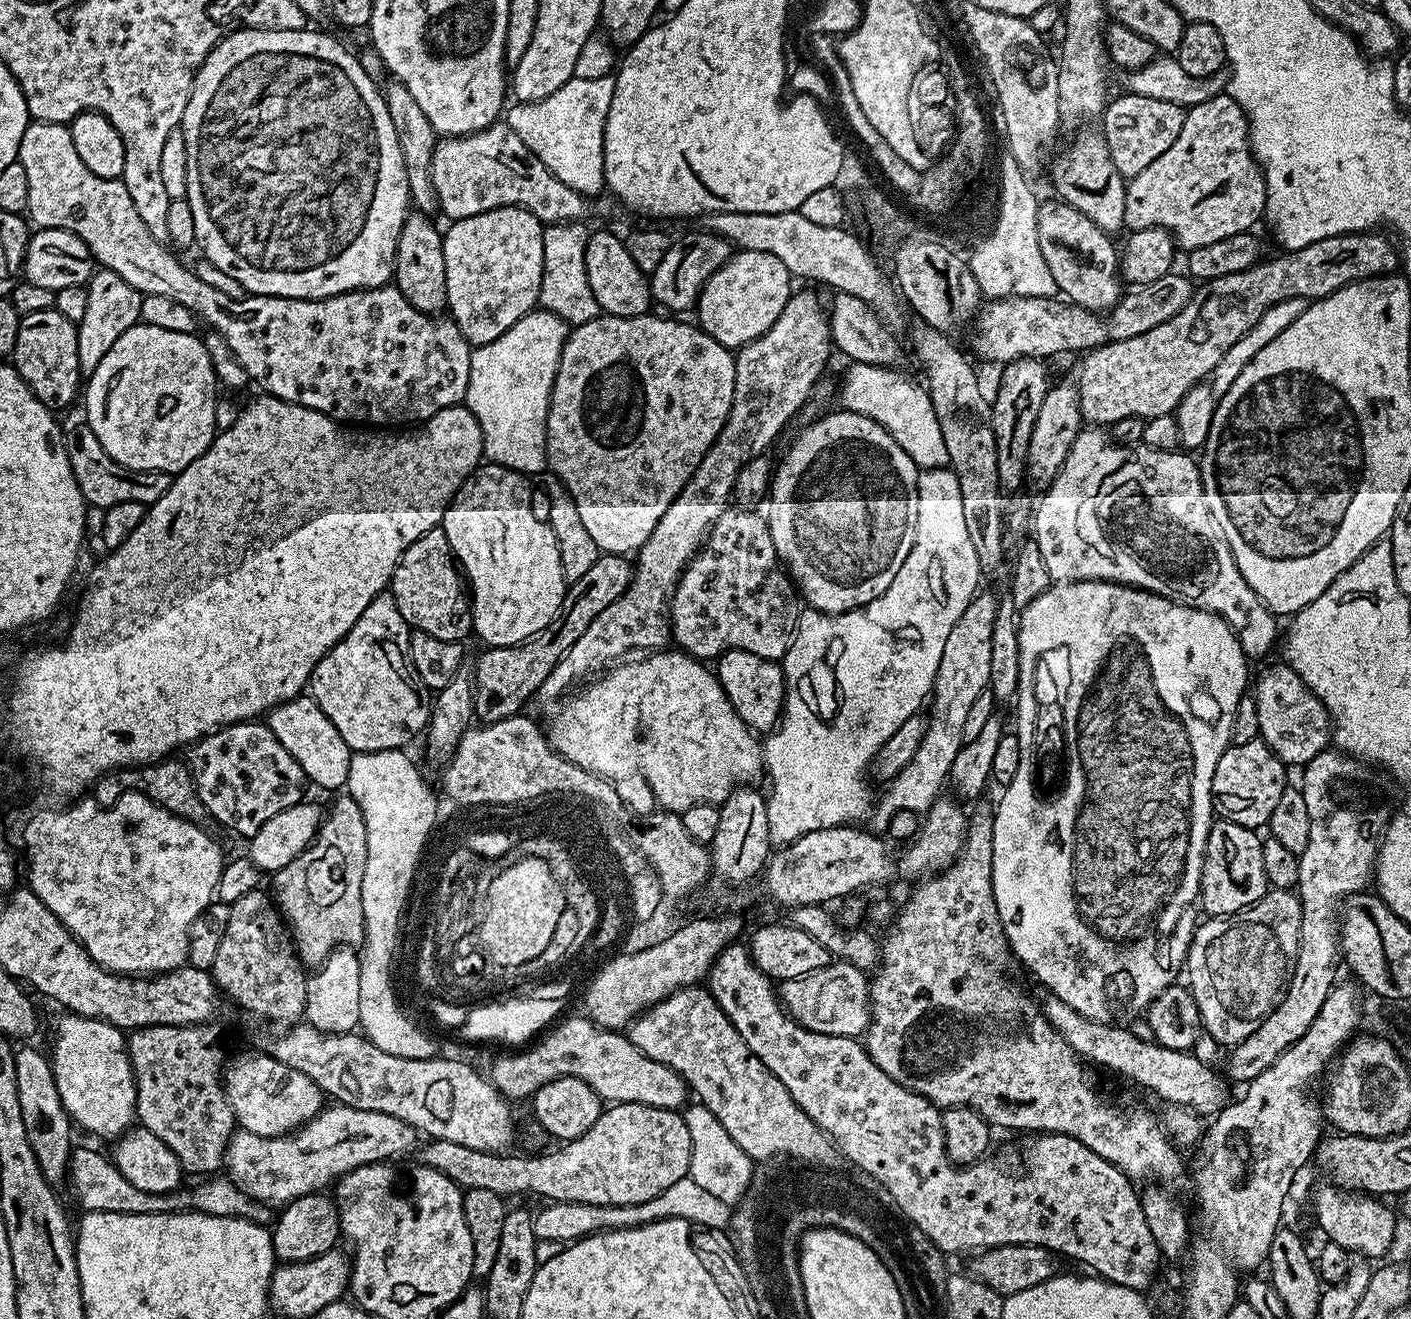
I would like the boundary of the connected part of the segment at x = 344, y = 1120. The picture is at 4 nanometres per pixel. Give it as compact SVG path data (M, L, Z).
M339 1102L331 1106L286 1136L259 1136L237 1131L228 1141L227 1179L265 1206L283 1206L299 1196L327 1189L324 1187L328 1183L329 1187L337 1178L356 1168L391 1161L396 1158L392 1156L417 1147L417 1129L390 1114L358 1110Z

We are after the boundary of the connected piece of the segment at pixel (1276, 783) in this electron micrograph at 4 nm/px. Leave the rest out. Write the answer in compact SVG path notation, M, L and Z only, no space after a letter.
M1257 738L1245 744L1232 744L1222 754L1222 758L1218 758L1218 766L1214 770L1212 807L1215 815L1221 820L1237 823L1238 826L1255 830L1263 829L1274 814L1274 806L1278 806L1278 798L1282 798L1284 793L1286 787L1284 772L1286 772L1286 765L1264 745L1263 740Z

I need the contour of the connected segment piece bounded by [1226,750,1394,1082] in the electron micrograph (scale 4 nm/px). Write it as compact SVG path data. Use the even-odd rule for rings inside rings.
M1325 750L1319 752L1308 764L1303 765L1302 772L1304 772L1302 791L1306 798L1306 811L1310 814L1310 842L1306 842L1306 850L1300 855L1298 882L1295 886L1295 891L1300 898L1300 909L1302 910L1302 926L1300 927L1300 949L1298 950L1298 958L1296 959L1296 965L1294 966L1294 974L1288 981L1288 991L1284 993L1284 997L1279 1006L1261 1022L1258 1026L1258 1030L1254 1030L1254 1034L1250 1034L1250 1038L1246 1038L1241 1044L1231 1045L1229 1052L1232 1053L1230 1053L1229 1056L1227 1053L1226 1056L1226 1064L1228 1060L1229 1076L1227 1076L1227 1079L1229 1081L1232 1079L1247 1082L1254 1078L1258 1078L1258 1074L1262 1074L1262 1070L1266 1070L1270 1067L1290 1045L1294 1042L1298 1042L1298 1038L1302 1038L1302 1034L1306 1034L1306 1030L1310 1030L1314 1018L1318 1018L1318 1010L1322 1010L1322 1002L1326 1002L1326 998L1330 995L1338 980L1338 977L1336 977L1336 960L1338 964L1338 905L1345 898L1355 896L1357 892L1363 892L1369 887L1370 881L1374 876L1376 854L1380 851L1380 841L1384 838L1384 829L1388 827L1388 821L1391 820L1394 815L1394 800L1392 804L1392 788L1394 789L1393 781L1389 779L1383 771L1377 770L1371 764L1366 764L1362 760L1355 760L1353 756L1345 756L1344 753L1339 750Z

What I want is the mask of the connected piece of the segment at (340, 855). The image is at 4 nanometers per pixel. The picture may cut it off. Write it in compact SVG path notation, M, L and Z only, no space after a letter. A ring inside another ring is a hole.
M337 795L332 809L326 815L308 848L302 850L292 862L282 866L271 877L271 895L284 917L285 925L296 945L296 954L305 966L319 966L335 948L360 946L364 942L364 915L362 914L362 874L366 874L366 822L355 798Z

